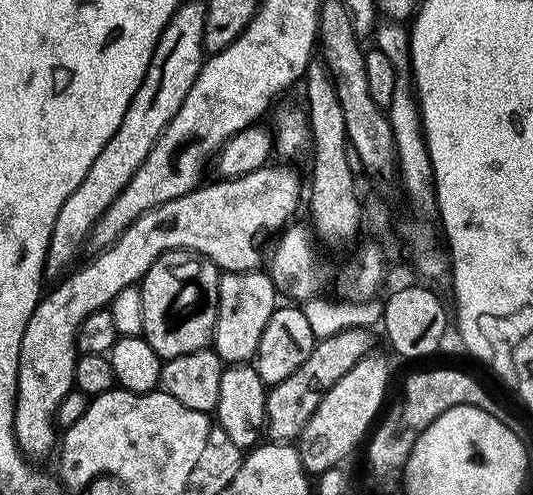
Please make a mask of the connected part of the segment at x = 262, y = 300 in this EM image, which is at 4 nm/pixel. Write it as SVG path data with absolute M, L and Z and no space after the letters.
M260 268L221 273L218 284L218 316L214 324L211 349L223 363L249 363L256 355L262 332L266 332L266 324L270 324L270 316L274 316L277 305L278 291L272 282L271 273Z

